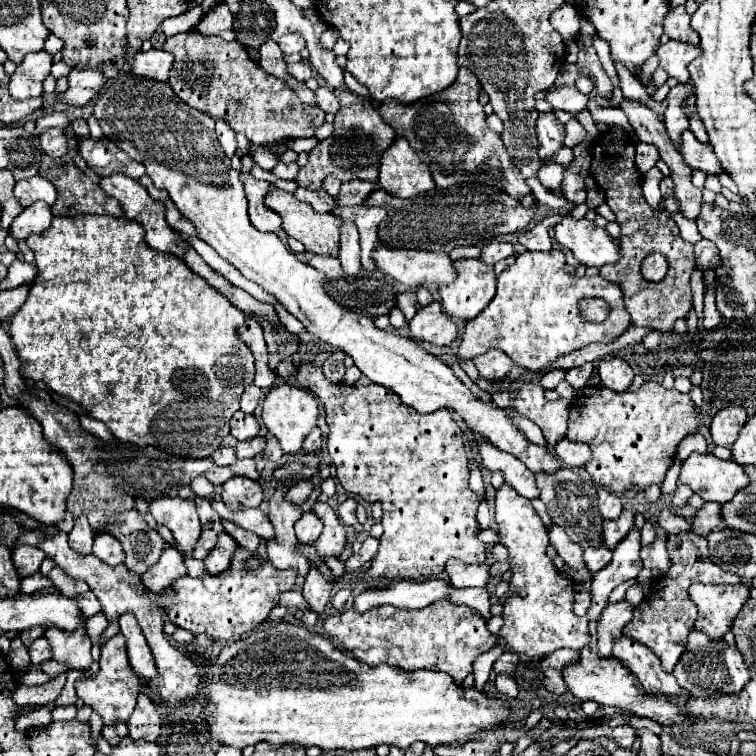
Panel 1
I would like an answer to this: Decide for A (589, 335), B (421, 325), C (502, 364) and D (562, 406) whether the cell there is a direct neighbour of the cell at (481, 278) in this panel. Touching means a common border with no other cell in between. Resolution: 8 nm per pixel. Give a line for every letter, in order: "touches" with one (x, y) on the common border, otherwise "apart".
A: touches (488, 304)
B: touches (443, 308)
C: apart
D: apart

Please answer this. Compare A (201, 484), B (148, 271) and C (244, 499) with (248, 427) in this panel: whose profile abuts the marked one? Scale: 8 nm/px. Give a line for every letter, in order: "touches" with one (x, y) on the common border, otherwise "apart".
A: apart
B: touches (230, 419)
C: apart

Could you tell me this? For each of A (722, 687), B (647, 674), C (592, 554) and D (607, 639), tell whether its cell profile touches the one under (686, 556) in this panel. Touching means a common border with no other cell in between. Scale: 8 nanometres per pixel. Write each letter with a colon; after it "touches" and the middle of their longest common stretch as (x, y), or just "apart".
A: touches (683, 651)
B: touches (648, 649)
C: apart
D: touches (628, 622)

